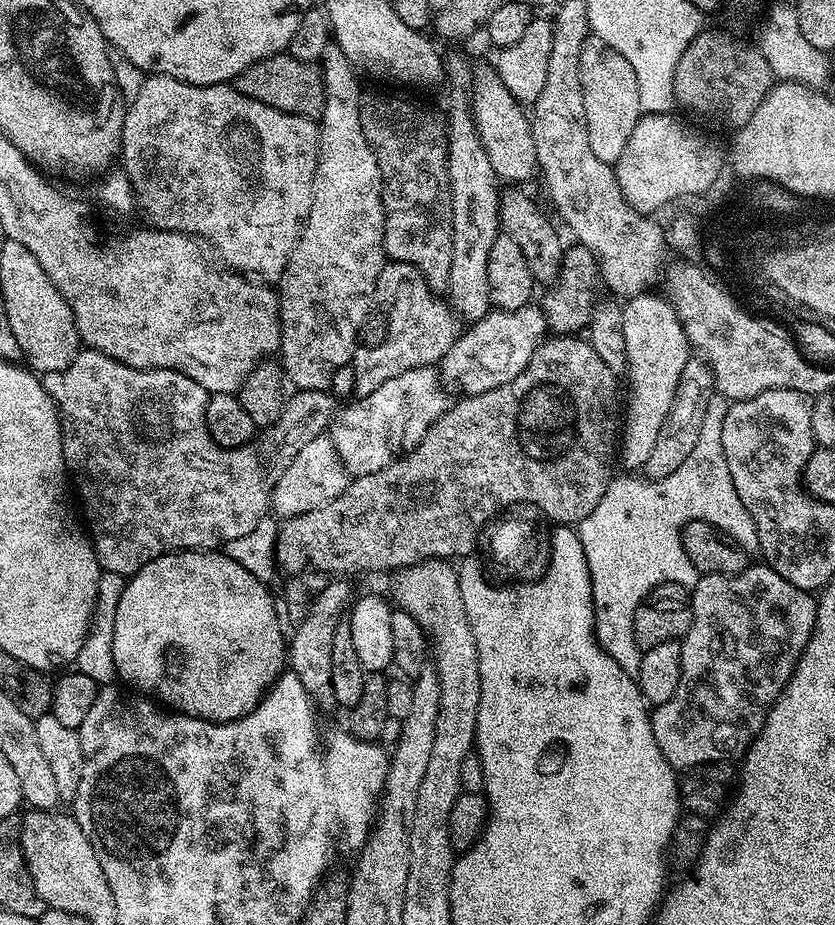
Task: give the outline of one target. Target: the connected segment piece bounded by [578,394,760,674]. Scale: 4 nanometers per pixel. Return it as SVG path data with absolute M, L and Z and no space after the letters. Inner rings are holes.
M719 394L712 395L694 450L686 457L686 462L682 462L682 466L678 466L678 470L670 474L670 478L613 479L608 485L606 494L602 494L602 502L598 502L598 506L594 506L594 510L586 514L586 518L578 525L580 541L584 547L592 579L596 640L616 659L618 666L622 666L622 670L627 672L635 674L640 665L642 649L638 646L638 642L634 642L634 614L640 603L658 585L678 584L691 590L696 588L697 582L700 581L702 574L687 557L680 537L680 529L686 527L689 520L709 520L711 524L718 526L718 530L730 534L730 538L734 538L734 542L741 544L749 554L755 553L760 547L754 518L750 518L750 510L742 506L742 498L738 498L738 490L734 490L734 478L730 478L730 466L726 466L726 450L722 450L722 422L726 418L728 406L729 401L725 397Z

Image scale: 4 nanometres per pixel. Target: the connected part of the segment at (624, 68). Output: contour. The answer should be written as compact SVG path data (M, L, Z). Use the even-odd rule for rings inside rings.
M589 35L582 46L582 98L586 102L586 130L590 134L590 147L602 162L615 166L622 158L622 150L634 134L634 126L642 115L638 102L638 78L630 70L630 62L618 54L602 38Z

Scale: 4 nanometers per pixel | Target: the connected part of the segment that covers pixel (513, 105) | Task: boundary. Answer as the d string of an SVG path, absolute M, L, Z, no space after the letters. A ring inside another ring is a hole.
M491 63L484 64L477 72L473 71L470 76L470 93L473 100L470 100L472 117L476 123L476 132L480 135L482 146L486 146L486 154L490 157L490 166L494 166L497 177L501 181L518 182L514 180L528 180L532 175L537 175L538 165L536 163L536 151L534 150L534 134L532 133L532 122L525 105L513 98L510 90L502 82L495 67Z

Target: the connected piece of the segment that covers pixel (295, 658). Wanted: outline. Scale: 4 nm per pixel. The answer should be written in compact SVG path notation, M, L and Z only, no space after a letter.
M329 579L326 590L313 596L308 613L293 627L296 629L290 632L290 639L286 644L287 667L298 678L298 682L302 682L302 686L306 686L306 694L321 713L337 707L334 698L334 682L330 678L330 657L334 646L334 630L338 630L342 617L349 611L354 600L352 588L344 580L347 579Z

